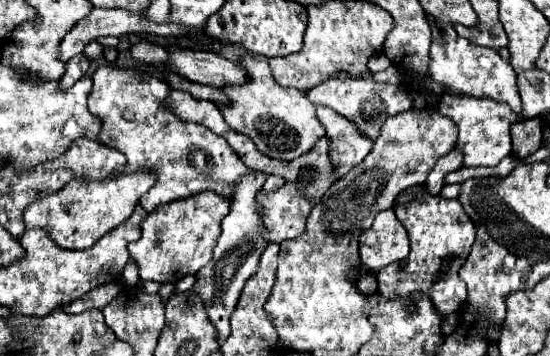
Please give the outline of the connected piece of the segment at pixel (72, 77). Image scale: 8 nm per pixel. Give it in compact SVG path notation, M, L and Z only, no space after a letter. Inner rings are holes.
M83 53L73 57L71 61L67 61L67 71L65 71L65 77L61 77L61 85L65 85L65 89L69 89L69 85L77 83L89 71L91 65L93 65L93 61L89 57L85 57Z

